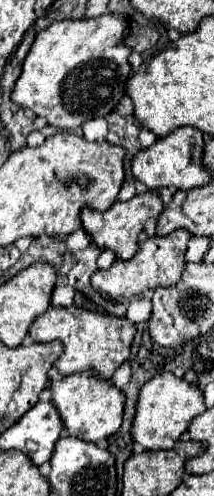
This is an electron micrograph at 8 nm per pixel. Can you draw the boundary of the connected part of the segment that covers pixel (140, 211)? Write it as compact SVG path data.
M150 189L146 193L132 197L130 201L116 201L106 211L96 211L92 207L84 207L80 217L82 217L82 225L84 225L86 233L92 235L94 245L98 245L100 249L116 251L118 259L130 259L138 251L138 235L144 231L144 223L150 217L158 217L162 213L162 209L164 209L164 203L162 203L160 195Z

